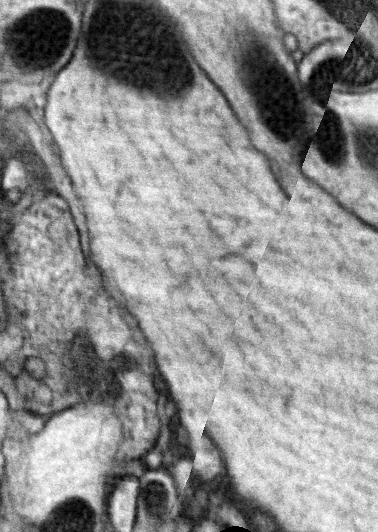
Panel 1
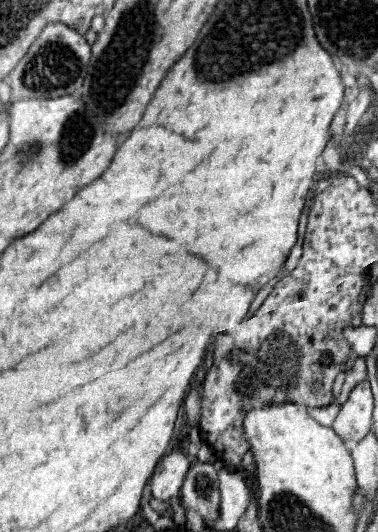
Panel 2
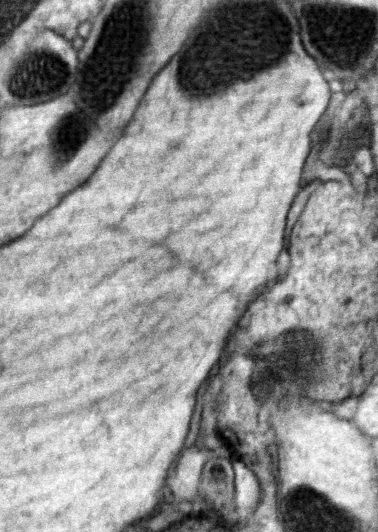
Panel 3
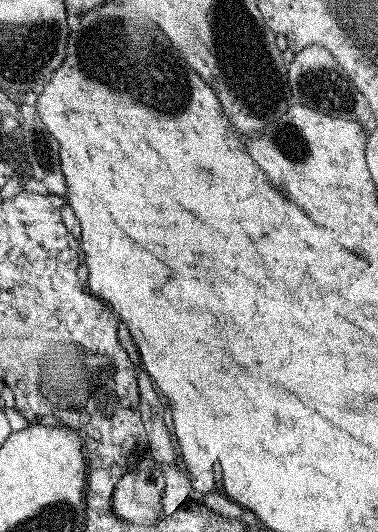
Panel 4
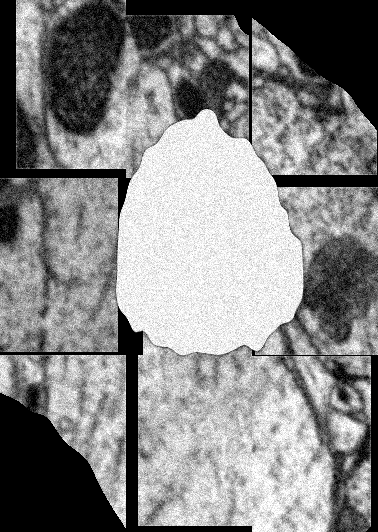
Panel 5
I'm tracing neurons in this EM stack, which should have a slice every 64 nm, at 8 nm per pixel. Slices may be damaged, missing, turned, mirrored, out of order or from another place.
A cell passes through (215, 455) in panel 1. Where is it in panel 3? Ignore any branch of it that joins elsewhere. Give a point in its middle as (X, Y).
(184, 483)

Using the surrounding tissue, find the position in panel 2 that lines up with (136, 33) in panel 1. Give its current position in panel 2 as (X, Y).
(250, 14)

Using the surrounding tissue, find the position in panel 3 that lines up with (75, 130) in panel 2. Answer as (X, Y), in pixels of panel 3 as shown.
(60, 136)

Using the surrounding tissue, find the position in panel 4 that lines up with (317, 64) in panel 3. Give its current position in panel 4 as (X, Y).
(51, 77)

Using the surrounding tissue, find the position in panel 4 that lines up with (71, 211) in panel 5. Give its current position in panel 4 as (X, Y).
(228, 176)

